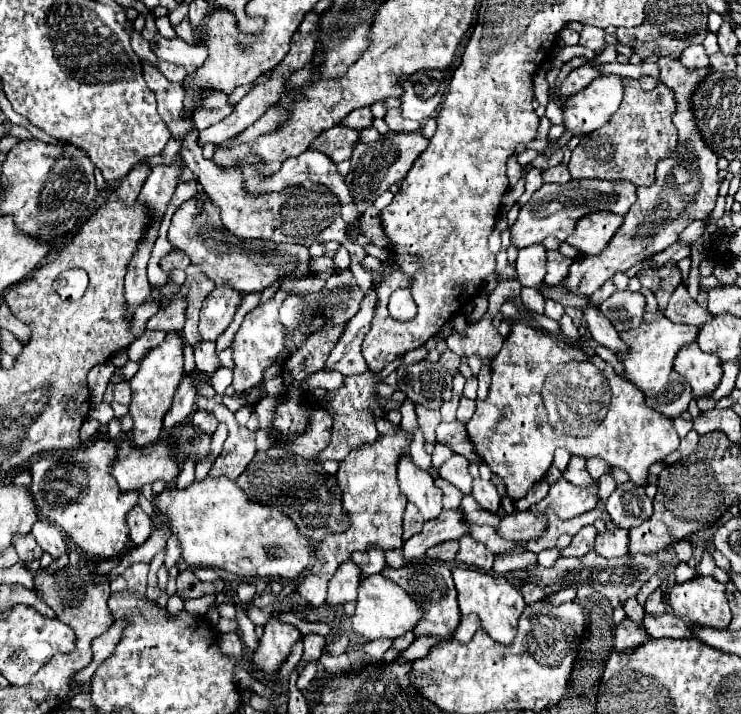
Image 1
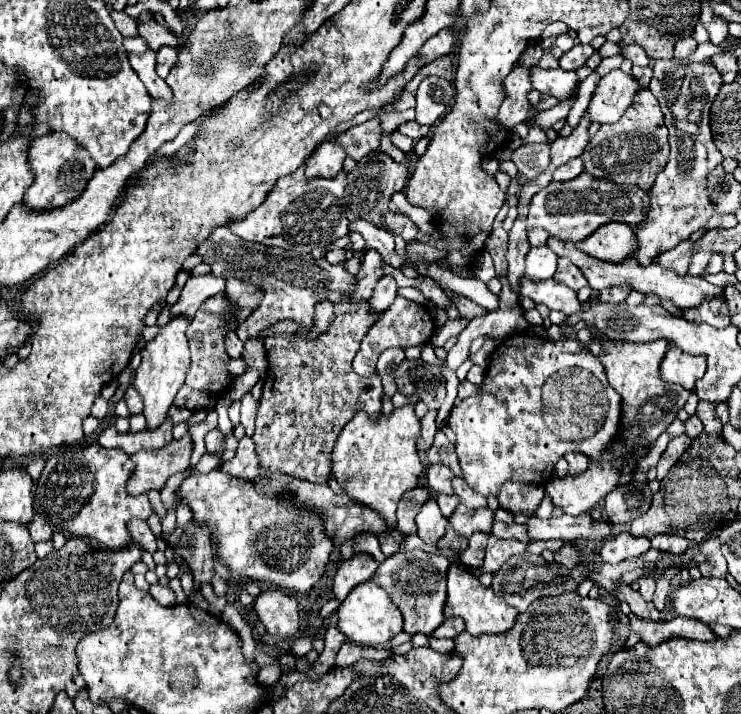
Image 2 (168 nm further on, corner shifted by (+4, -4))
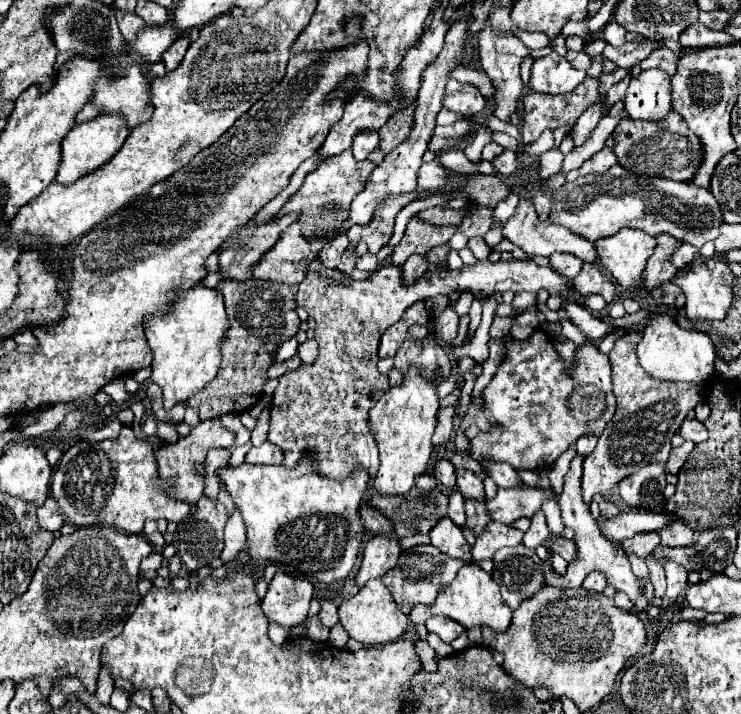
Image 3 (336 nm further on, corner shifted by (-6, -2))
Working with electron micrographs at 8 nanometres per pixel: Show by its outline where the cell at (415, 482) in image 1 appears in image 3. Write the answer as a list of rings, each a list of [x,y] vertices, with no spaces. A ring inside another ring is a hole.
[[[449,517],[441,519],[433,529],[431,529],[431,545],[437,547],[441,553],[453,557],[453,559],[461,559],[461,561],[471,561],[471,551],[469,551],[469,543],[465,541],[461,527],[457,527]]]

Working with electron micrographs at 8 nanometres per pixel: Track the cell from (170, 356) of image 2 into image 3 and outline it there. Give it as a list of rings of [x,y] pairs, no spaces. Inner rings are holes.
[[[195,285],[183,293],[175,291],[171,309],[165,315],[147,315],[143,327],[153,351],[151,381],[163,389],[165,409],[175,407],[175,403],[185,403],[187,397],[215,379],[221,365],[221,343],[229,331],[223,295],[219,291],[205,285]]]

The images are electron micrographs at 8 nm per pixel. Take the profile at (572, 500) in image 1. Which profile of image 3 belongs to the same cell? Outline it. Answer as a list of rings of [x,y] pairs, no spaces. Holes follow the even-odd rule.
[[[629,331],[619,337],[609,353],[613,393],[617,409],[605,431],[599,435],[599,443],[583,461],[583,499],[589,503],[595,493],[607,495],[623,477],[639,471],[649,463],[667,463],[671,451],[671,437],[687,417],[687,413],[703,399],[701,387],[695,383],[669,383],[653,379],[637,363],[639,331]]]

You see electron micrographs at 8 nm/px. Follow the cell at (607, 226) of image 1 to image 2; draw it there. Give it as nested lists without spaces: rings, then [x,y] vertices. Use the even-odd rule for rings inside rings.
[[[609,223],[609,225],[601,225],[597,233],[591,233],[585,241],[579,241],[575,245],[577,249],[581,249],[583,253],[591,257],[615,263],[615,261],[623,261],[625,257],[629,257],[633,249],[637,247],[637,241],[629,225]]]

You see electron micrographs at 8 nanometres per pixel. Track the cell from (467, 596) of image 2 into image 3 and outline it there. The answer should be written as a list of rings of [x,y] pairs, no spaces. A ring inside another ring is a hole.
[[[471,563],[471,565],[463,565],[457,573],[457,577],[447,585],[441,587],[435,603],[429,607],[433,615],[445,615],[453,621],[457,621],[459,625],[463,625],[465,629],[471,629],[473,625],[489,625],[495,631],[505,631],[511,623],[511,615],[513,611],[507,607],[507,603],[501,599],[499,587],[497,583],[491,579],[489,573],[485,573],[479,565]]]

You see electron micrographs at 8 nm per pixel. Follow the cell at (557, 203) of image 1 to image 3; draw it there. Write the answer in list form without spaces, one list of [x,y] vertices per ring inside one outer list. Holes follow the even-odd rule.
[[[621,165],[611,167],[607,173],[583,175],[575,183],[565,183],[555,189],[549,221],[575,231],[575,235],[583,235],[587,241],[597,241],[615,235],[623,227],[631,227],[649,235],[669,233],[693,247],[715,241],[723,225],[721,205],[709,189],[661,177],[641,177]]]

